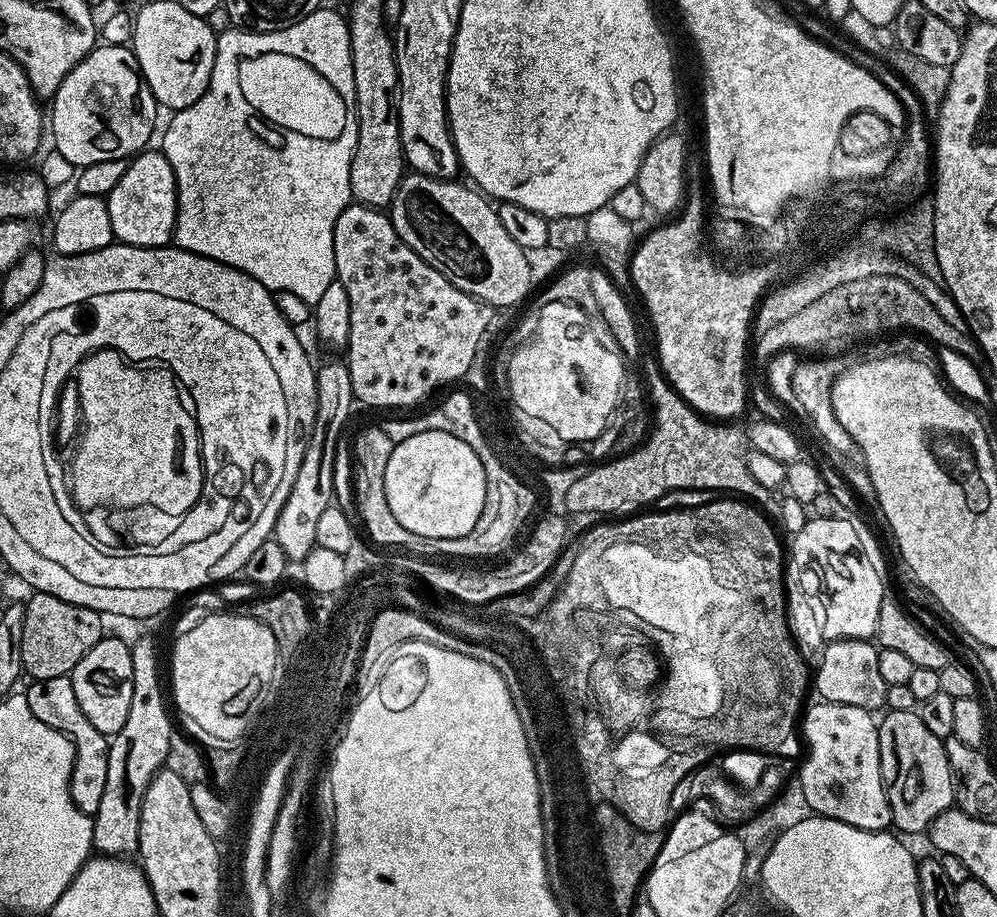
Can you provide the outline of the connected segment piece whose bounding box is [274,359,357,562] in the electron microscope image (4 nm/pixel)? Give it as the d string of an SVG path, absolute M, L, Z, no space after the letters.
M343 359L328 360L324 365L319 365L316 368L316 417L314 418L314 426L308 434L308 445L304 451L302 466L298 466L294 486L276 519L276 531L274 533L278 546L282 546L284 555L288 557L289 561L302 562L316 547L314 534L318 527L318 518L334 500L334 496L332 496L332 475L336 472L336 443L339 442L340 435L344 432L344 423L347 422L348 415L352 412L352 404L355 405L356 403L354 386L350 382L350 370Z

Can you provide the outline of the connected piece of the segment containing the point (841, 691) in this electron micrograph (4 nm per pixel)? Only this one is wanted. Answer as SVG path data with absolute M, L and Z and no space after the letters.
M830 640L823 645L820 665L814 668L814 692L821 701L829 700L842 706L858 706L869 710L884 708L888 683L878 670L880 648L872 640Z

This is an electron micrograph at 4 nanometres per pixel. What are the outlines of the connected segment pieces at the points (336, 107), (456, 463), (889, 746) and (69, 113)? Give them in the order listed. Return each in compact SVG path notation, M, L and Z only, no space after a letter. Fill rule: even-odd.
M321 6L315 8L315 10L310 14L306 14L300 20L296 20L293 24L288 24L284 28L279 28L273 32L229 30L219 33L216 37L214 70L210 74L208 88L202 94L202 98L198 98L198 102L194 102L194 106L186 106L185 108L173 111L171 116L172 121L164 128L164 145L162 145L162 151L164 157L170 162L170 170L174 172L174 178L176 179L175 247L184 248L188 252L193 252L199 256L205 256L211 260L222 262L231 268L242 270L246 274L250 274L250 278L262 282L262 286L266 286L269 292L273 294L278 292L289 292L290 294L295 294L298 298L302 298L302 302L306 302L309 306L315 305L322 294L329 289L332 280L336 279L336 263L334 262L334 222L338 222L338 214L342 214L342 210L346 210L349 204L353 203L352 191L350 190L350 162L354 158L354 150L358 142L358 122L356 121L356 95L354 94L354 66L352 65L352 55L350 54L350 34L348 33L347 19L345 19L341 13L339 16L334 9Z
M429 430L392 445L390 462L386 462L384 471L384 489L386 490L386 502L390 502L390 511L393 512L394 518L398 518L398 522L402 526L406 526L406 530L410 530L410 534L422 534L426 538L464 538L466 534L470 534L474 530L478 516L482 514L483 504L486 502L486 474L483 473L482 462L478 460L478 454L474 454L474 450L466 442L462 442L461 439L454 438L453 435L442 430Z
M889 711L885 720L879 721L880 726L880 765L884 787L888 789L888 801L892 811L892 822L895 831L927 833L928 827L946 809L953 807L954 793L952 791L952 771L950 762L946 758L944 741L939 740L922 722L922 718L915 711L894 712Z
M101 43L93 48L70 74L58 86L55 96L51 97L52 116L50 112L50 136L56 139L54 148L75 166L110 162L111 160L128 160L133 154L149 147L148 139L156 128L158 105L152 96L150 86L144 81L136 54L131 47Z

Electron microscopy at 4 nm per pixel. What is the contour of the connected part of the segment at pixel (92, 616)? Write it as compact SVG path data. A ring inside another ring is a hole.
M33 592L24 604L24 610L21 666L32 680L71 676L74 666L78 666L78 662L82 662L82 658L86 658L86 654L105 637L100 613L86 606L62 602L62 598L54 598L54 594Z

